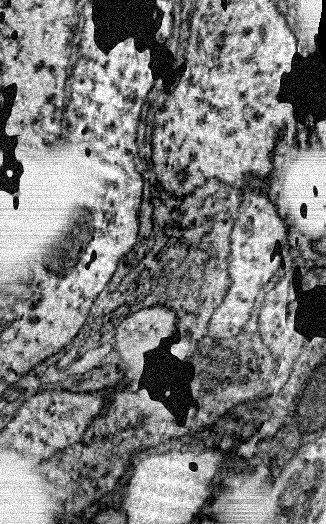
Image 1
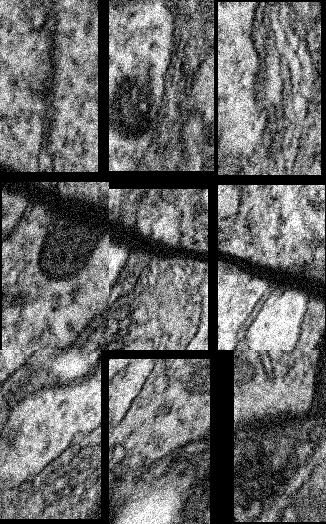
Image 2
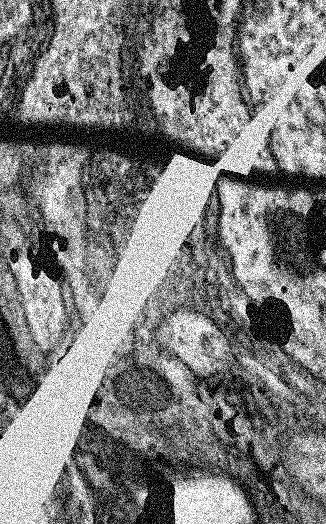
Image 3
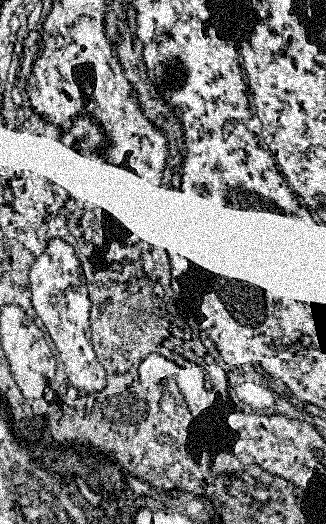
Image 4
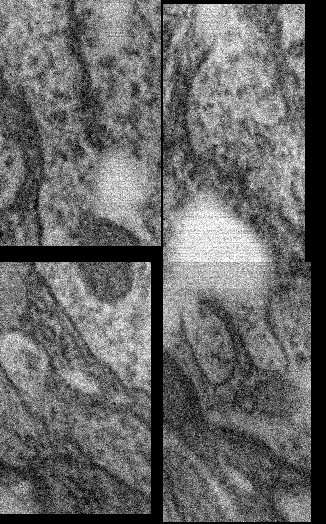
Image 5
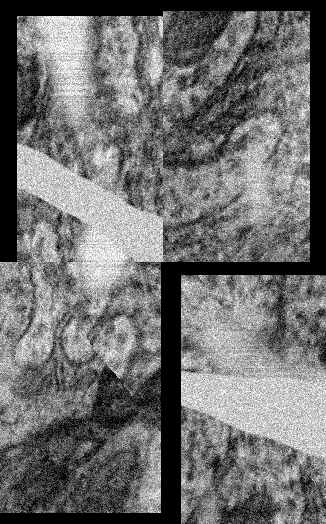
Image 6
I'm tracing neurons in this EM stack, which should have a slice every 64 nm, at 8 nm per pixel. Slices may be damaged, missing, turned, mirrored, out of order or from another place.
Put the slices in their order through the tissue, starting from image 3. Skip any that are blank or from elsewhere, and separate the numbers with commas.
3, 1, 5, 4, 2, 6

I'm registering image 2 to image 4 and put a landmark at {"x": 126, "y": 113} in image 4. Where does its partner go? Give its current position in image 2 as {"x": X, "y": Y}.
{"x": 178, "y": 157}

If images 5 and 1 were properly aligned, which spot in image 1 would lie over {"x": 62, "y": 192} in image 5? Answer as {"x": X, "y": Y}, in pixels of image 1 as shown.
{"x": 119, "y": 180}

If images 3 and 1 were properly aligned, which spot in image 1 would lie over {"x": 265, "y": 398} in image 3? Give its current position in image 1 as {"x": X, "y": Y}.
{"x": 97, "y": 373}

